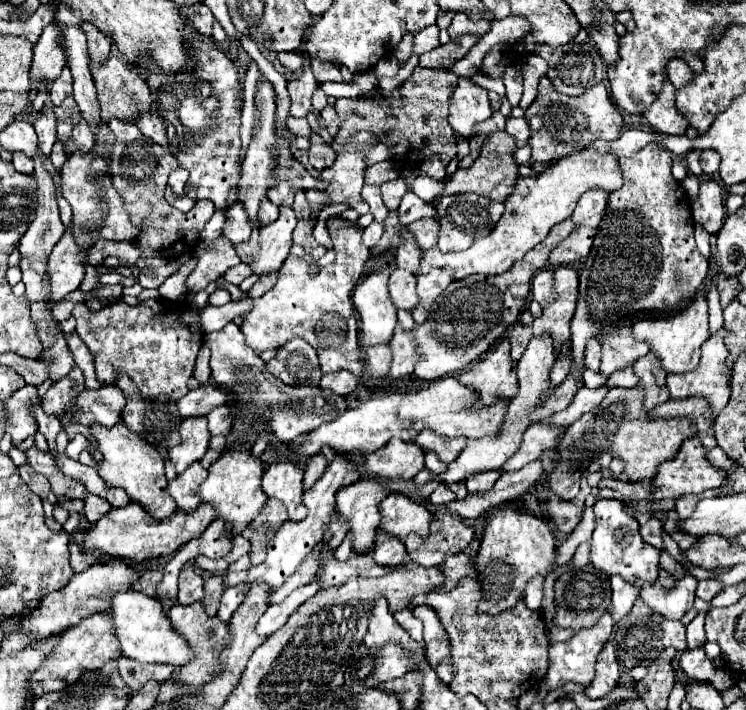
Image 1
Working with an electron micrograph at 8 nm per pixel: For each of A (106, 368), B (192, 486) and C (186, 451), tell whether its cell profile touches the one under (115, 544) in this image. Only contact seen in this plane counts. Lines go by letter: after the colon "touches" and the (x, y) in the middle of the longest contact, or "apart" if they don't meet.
A: apart
B: touches (191, 511)
C: apart

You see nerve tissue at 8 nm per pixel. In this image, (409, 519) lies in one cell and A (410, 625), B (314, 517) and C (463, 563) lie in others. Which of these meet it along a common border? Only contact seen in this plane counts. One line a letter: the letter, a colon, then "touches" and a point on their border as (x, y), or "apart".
A: apart
B: apart
C: apart

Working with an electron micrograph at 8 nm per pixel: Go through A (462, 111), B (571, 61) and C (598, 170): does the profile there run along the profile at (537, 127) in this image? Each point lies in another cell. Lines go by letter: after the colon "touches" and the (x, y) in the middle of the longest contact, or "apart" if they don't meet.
A: apart
B: touches (568, 94)
C: touches (571, 154)

